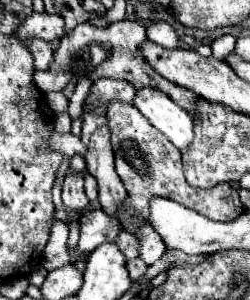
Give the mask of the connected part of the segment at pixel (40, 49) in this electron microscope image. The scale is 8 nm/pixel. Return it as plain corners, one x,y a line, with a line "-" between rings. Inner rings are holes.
28,38
28,40
24,40
24,44
28,44
30,50
32,50
34,68
36,70
46,70
50,66
50,60
52,60
50,44
44,42
44,40
38,40
38,38

